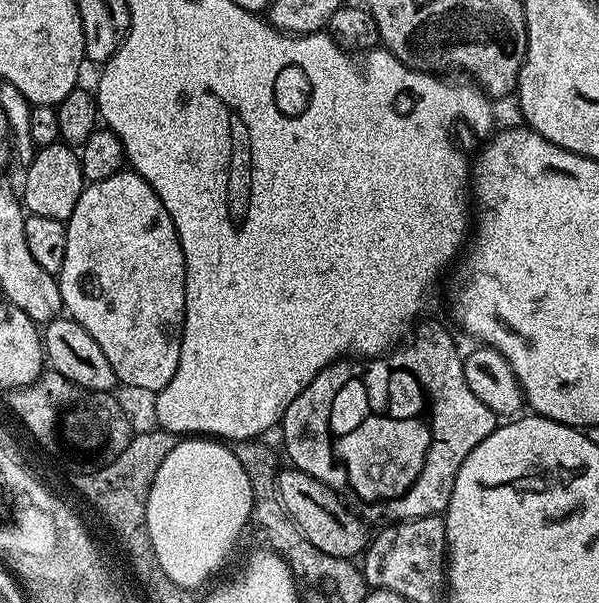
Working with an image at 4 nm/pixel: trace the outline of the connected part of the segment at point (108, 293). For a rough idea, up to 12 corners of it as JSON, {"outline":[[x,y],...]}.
{"outline":[[138,173],[65,222],[64,312],[122,386],[179,367],[185,256]]}

